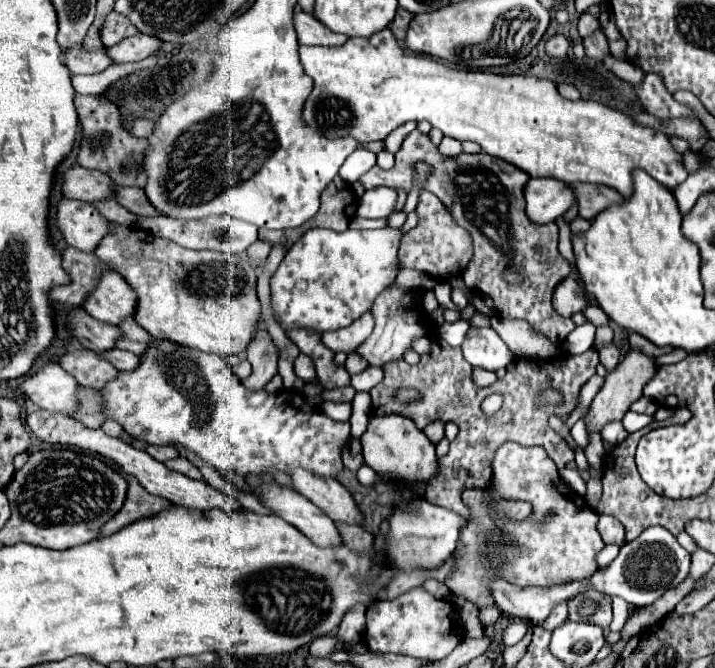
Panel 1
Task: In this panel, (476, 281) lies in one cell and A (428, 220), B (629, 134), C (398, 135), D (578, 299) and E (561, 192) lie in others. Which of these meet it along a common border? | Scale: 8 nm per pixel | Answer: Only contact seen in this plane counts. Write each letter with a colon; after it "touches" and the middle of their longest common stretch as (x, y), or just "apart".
A: touches (456, 223)
B: touches (507, 162)
C: touches (405, 138)
D: touches (552, 299)
E: touches (525, 211)

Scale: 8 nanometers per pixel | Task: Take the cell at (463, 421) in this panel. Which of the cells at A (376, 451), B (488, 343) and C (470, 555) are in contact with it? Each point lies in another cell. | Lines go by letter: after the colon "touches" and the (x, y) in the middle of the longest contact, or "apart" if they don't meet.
A: touches (403, 416)
B: touches (465, 358)
C: touches (491, 469)

